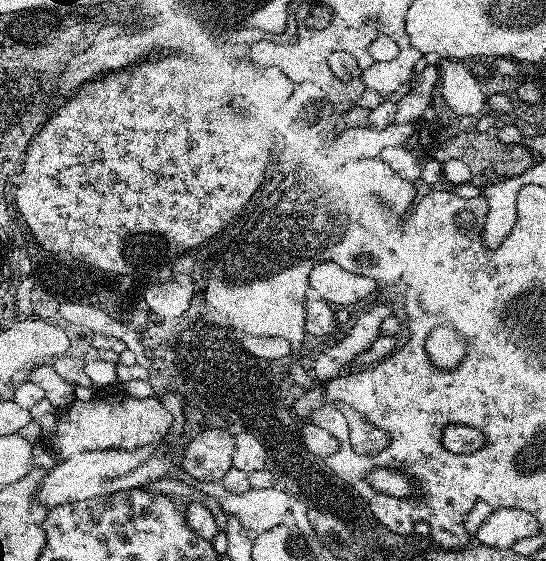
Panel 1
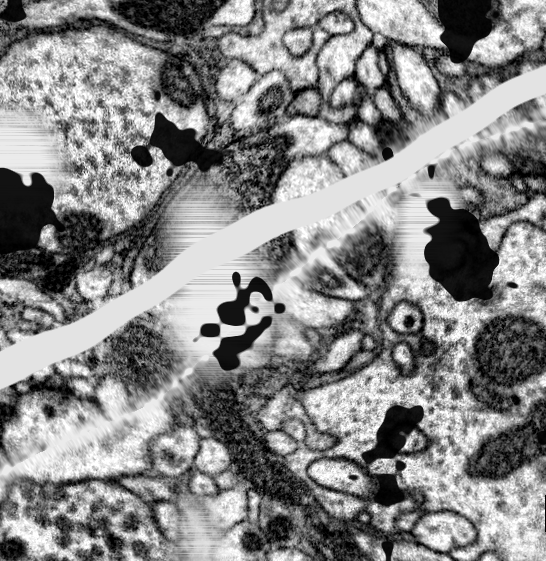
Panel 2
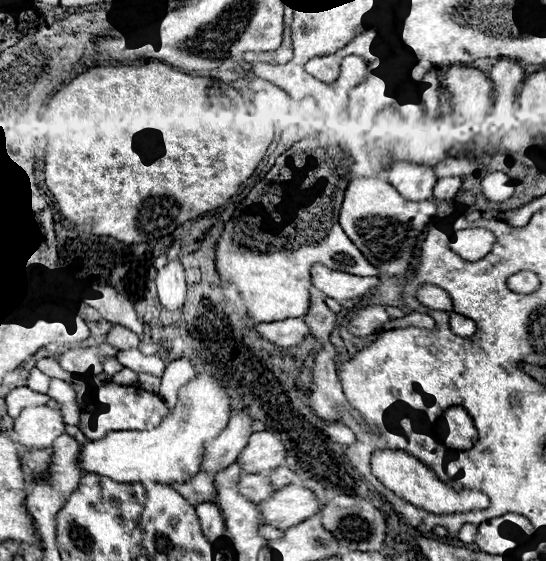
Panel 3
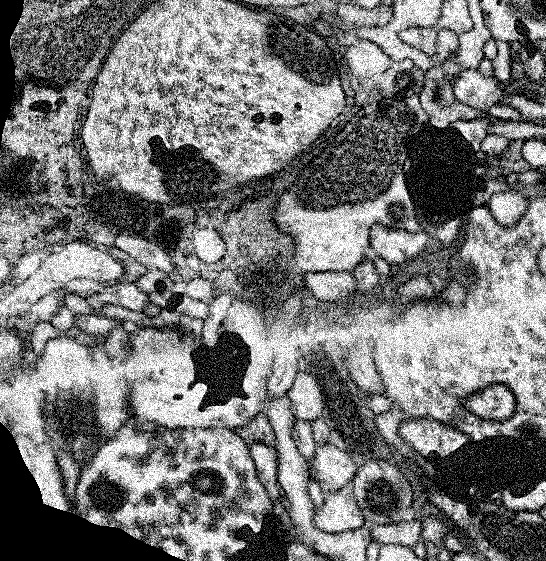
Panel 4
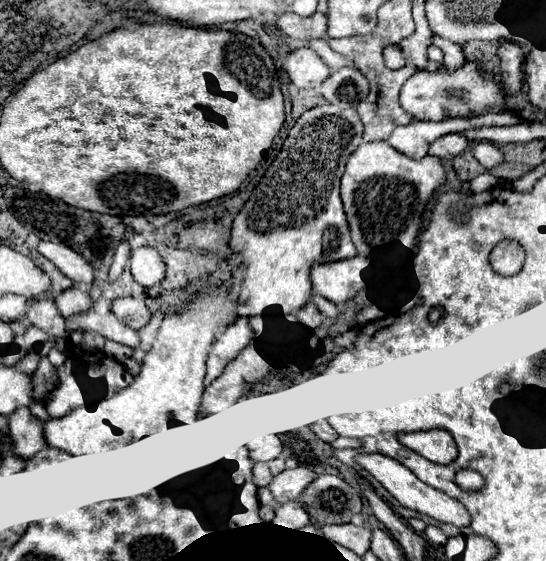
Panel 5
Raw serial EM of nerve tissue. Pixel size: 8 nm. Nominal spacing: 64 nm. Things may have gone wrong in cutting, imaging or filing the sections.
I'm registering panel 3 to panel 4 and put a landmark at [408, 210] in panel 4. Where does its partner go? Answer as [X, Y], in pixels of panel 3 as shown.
[352, 258]

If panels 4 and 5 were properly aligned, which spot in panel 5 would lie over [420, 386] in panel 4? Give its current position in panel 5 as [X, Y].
[368, 428]

